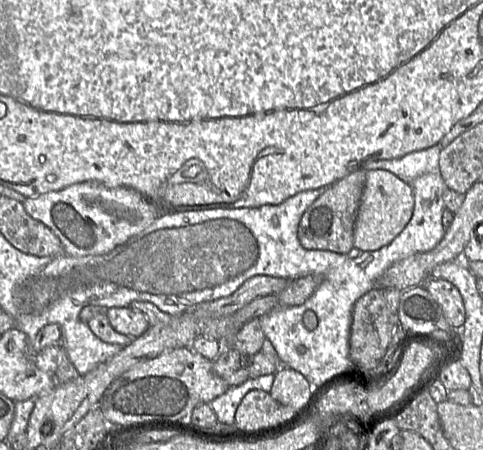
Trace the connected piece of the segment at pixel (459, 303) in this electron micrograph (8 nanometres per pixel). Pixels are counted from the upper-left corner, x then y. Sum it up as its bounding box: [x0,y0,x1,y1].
[422,279,466,328]

